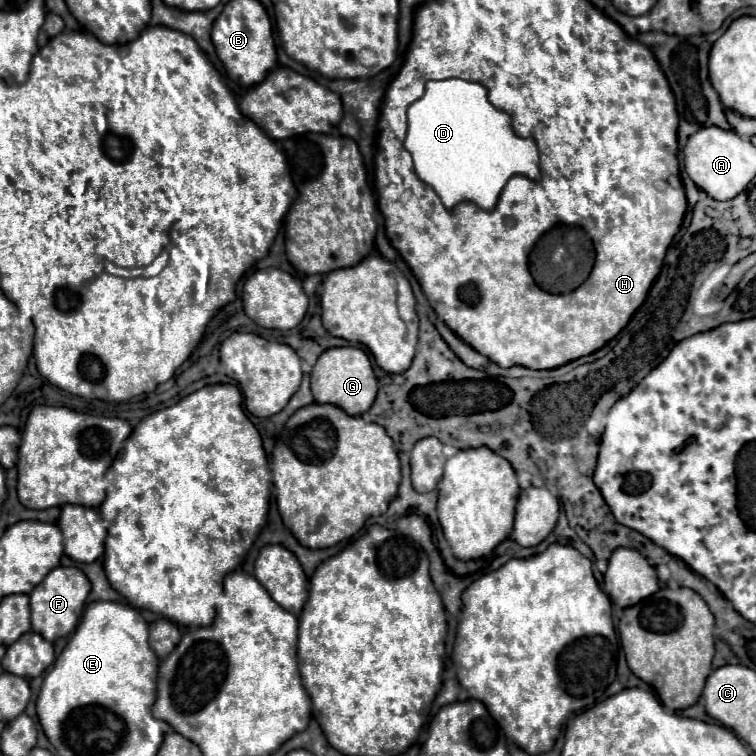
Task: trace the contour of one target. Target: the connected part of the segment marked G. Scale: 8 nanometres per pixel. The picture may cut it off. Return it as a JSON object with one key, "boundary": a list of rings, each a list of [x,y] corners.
{"boundary":[[[359,347],[327,349],[313,367],[311,393],[315,397],[315,403],[331,403],[343,409],[347,415],[363,415],[365,411],[369,411],[377,395],[377,379],[365,351]]]}

